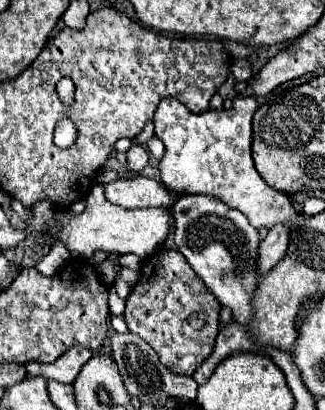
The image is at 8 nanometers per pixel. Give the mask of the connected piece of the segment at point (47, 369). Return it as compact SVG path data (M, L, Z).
M62 355L54 363L48 363L48 365L40 365L32 361L26 365L26 369L28 369L28 375L44 375L46 379L54 379L60 383L74 383L84 363L86 361L64 361L64 355Z

